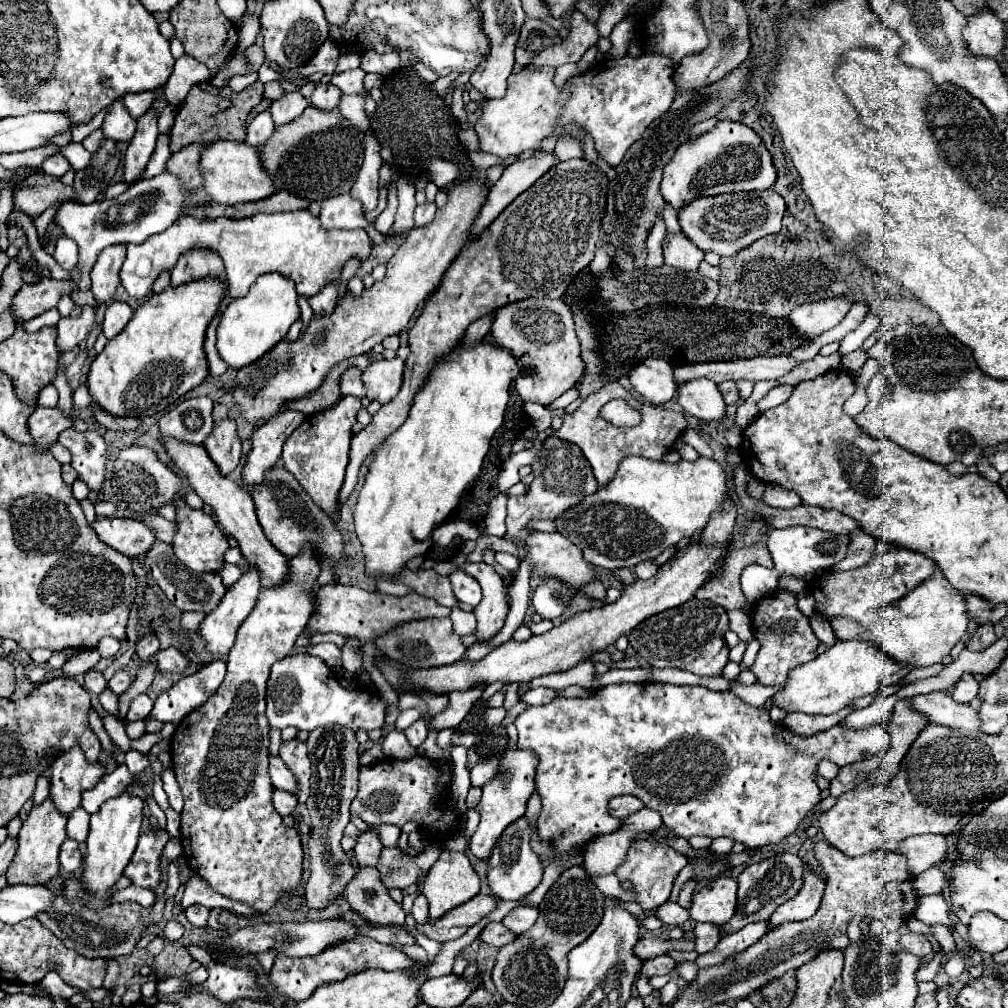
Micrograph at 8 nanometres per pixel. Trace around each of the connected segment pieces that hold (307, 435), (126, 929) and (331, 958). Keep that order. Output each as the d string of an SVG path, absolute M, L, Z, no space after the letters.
M343 396L333 408L319 414L307 416L305 422L287 438L283 446L283 466L297 478L307 496L319 504L319 508L329 514L333 522L339 522L339 490L345 478L345 466L349 460L349 440L351 426L357 422L357 410L361 400L355 396Z
M167 888L163 896L157 896L151 908L143 908L137 902L123 902L123 904L111 904L103 910L91 910L83 906L83 902L67 902L67 898L55 898L55 906L51 910L45 910L43 914L37 914L35 918L47 926L67 948L87 956L87 958L119 958L125 954L131 954L131 950L137 946L143 930L149 924L157 924L163 918L163 908L169 898L173 898L175 888Z
M355 936L355 940L333 946L325 952L321 952L319 956L309 956L309 958L287 958L287 956L277 956L273 970L271 970L271 982L277 986L277 990L281 994L287 994L293 1000L305 1000L309 998L315 988L319 988L321 984L329 984L329 982L339 982L343 978L347 978L349 974L357 974L361 970L369 970L369 968L379 968L385 972L393 972L393 970L405 970L409 968L413 962L409 956L405 956L401 950L387 946L387 944L379 944L369 936Z

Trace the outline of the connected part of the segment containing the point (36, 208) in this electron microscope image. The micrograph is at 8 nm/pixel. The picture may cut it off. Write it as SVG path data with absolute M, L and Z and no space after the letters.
M55 180L47 186L17 190L15 192L15 208L25 212L31 218L37 218L49 206L63 202L63 200L73 200L73 198L75 198L73 186L65 186L61 180Z

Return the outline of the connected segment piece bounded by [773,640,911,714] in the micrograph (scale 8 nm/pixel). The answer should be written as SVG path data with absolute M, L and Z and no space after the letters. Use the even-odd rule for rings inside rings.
M839 640L815 660L791 670L789 680L783 690L773 696L773 704L785 712L805 712L805 714L833 714L843 706L851 704L855 698L875 694L879 684L891 684L903 680L911 672L911 666L899 666L893 658L887 658L879 646L865 640Z

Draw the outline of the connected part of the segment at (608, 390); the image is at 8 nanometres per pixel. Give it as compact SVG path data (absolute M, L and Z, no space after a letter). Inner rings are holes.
M609 382L607 386L603 386L599 392L591 394L573 414L567 414L563 418L563 426L557 430L557 436L563 440L569 440L573 444L577 444L585 458L591 462L593 466L593 474L595 480L605 486L611 476L615 474L619 462L631 454L639 454L643 458L651 458L651 460L661 460L663 454L667 450L671 450L671 446L675 444L675 440L681 436L681 432L687 428L687 420L681 412L671 412L671 410L663 410L659 406L647 406L647 404L637 404L635 398L623 390L617 382ZM607 398L627 398L627 402L641 412L641 422L633 428L619 428L609 424L605 418L601 418L599 410L603 404L607 404Z

